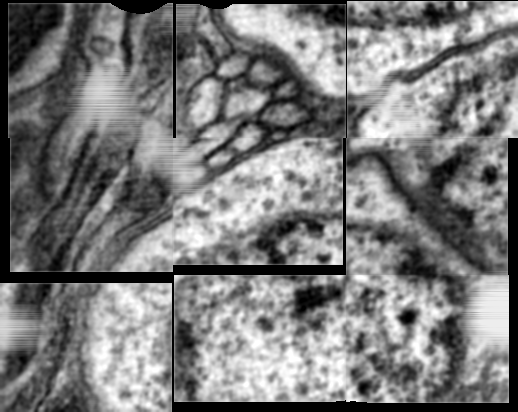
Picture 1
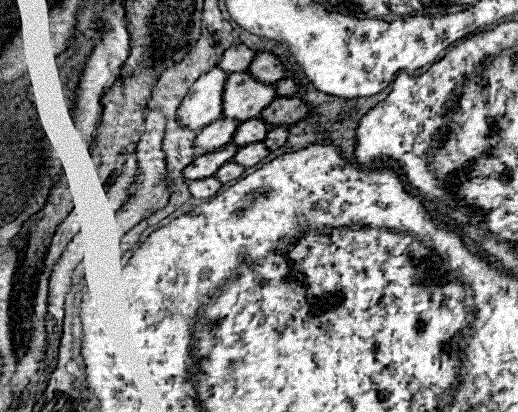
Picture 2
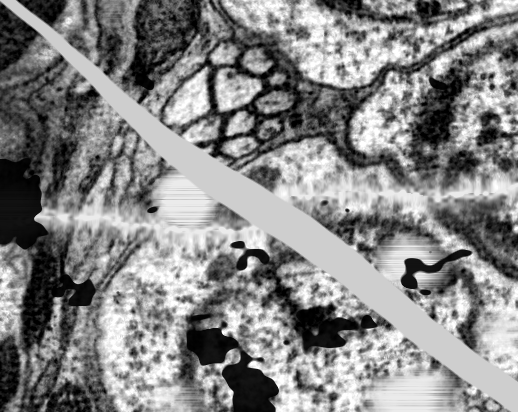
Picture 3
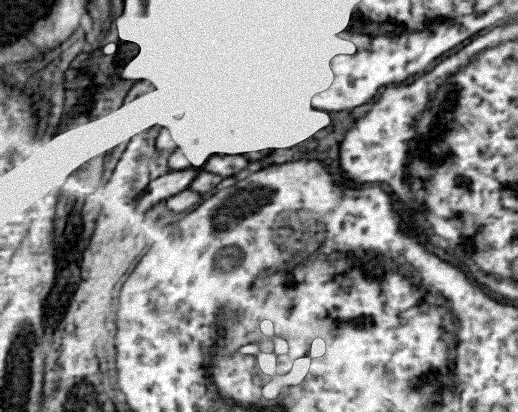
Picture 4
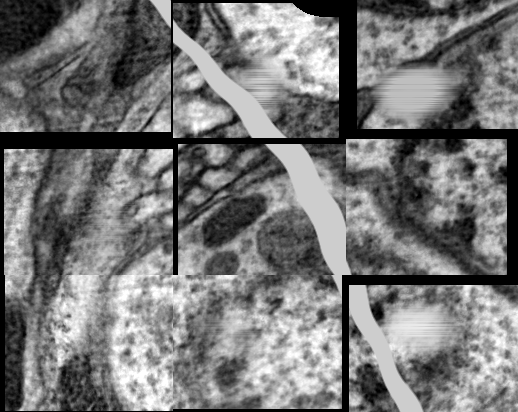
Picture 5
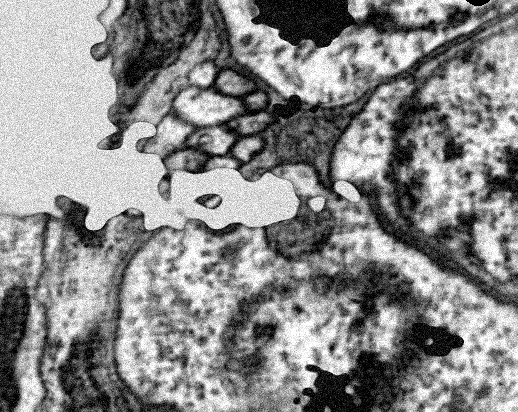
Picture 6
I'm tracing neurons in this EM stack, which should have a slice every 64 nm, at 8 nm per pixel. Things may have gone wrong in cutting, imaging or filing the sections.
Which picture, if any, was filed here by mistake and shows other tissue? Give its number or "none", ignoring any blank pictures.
none

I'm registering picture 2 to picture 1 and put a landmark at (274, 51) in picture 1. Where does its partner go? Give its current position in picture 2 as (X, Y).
(284, 43)

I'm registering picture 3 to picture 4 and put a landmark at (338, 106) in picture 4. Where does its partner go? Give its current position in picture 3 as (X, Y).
(341, 86)

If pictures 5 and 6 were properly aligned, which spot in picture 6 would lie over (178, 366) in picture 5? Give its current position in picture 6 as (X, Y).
(200, 357)

